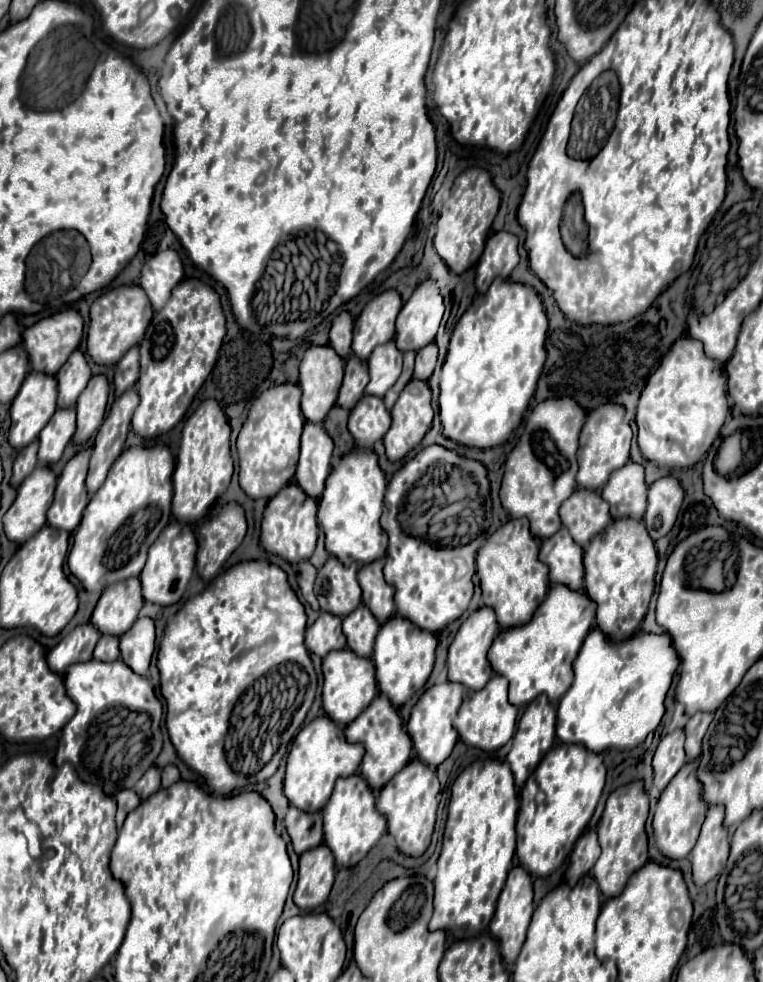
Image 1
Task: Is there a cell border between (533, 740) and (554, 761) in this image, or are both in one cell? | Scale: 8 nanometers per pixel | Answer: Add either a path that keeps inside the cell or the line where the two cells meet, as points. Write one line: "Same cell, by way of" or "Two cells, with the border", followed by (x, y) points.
Two cells, with the border (518, 789), (523, 788), (525, 782), (532, 776), (533, 770), (536, 770), (545, 754), (558, 741)

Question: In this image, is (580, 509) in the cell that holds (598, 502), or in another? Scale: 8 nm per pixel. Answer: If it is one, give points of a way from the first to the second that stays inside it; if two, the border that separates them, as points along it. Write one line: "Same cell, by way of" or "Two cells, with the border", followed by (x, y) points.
Same cell, by way of (594, 500), (588, 511)

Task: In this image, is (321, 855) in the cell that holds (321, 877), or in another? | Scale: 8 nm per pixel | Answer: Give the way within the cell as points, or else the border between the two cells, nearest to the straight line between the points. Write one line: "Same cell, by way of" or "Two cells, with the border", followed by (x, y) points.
Same cell, by way of (321, 866)

